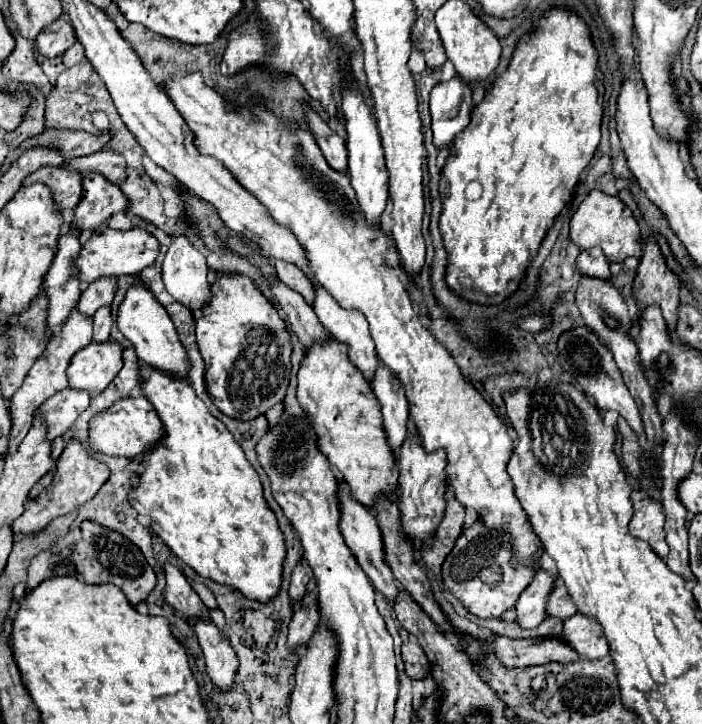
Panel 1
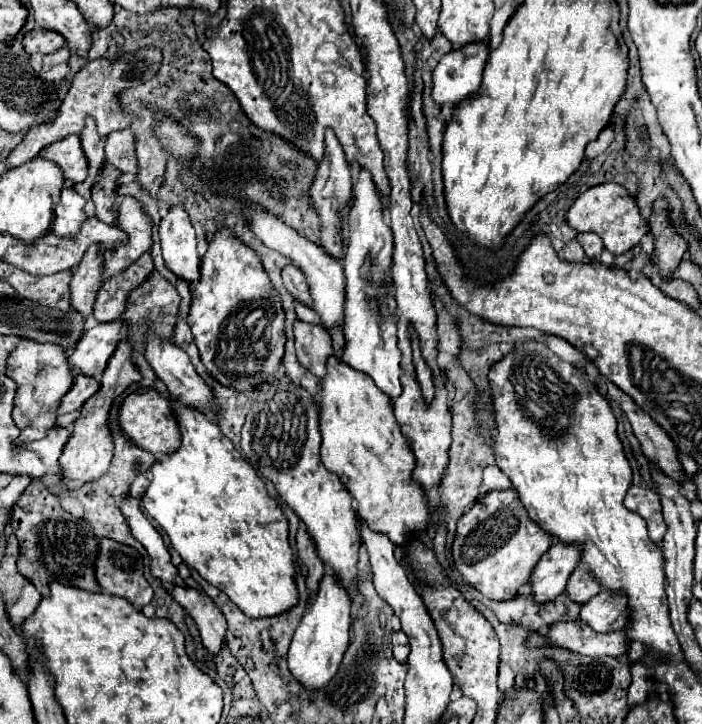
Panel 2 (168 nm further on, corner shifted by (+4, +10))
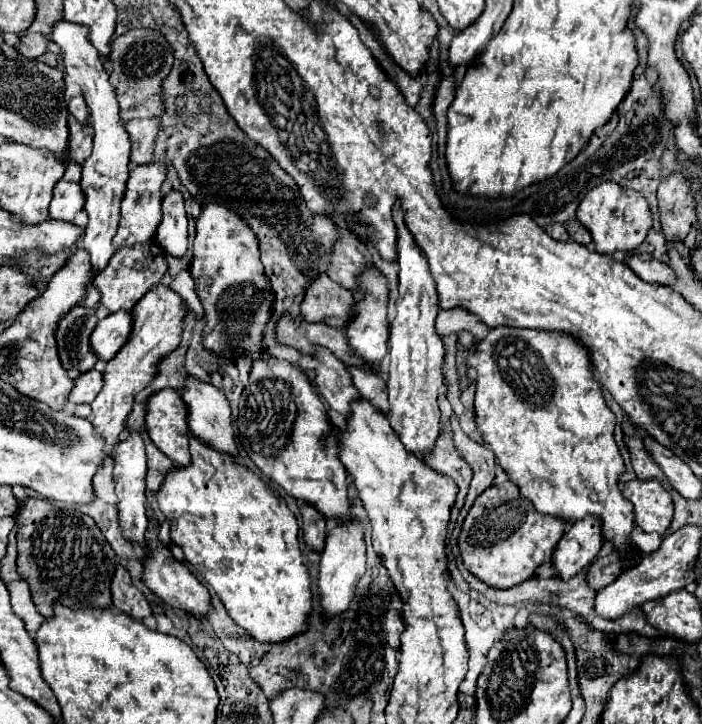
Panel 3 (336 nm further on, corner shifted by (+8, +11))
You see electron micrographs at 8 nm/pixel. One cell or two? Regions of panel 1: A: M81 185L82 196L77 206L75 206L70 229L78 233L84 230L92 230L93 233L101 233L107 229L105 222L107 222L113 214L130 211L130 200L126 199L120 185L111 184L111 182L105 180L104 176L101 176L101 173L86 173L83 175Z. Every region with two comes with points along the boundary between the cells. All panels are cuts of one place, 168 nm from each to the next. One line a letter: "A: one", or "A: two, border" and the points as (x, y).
A: one

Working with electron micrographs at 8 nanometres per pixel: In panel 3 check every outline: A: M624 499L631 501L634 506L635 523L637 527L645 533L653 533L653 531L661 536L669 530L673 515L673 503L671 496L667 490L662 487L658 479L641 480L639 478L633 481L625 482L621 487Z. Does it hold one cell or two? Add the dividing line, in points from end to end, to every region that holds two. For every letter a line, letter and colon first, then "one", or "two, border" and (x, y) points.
A: one

